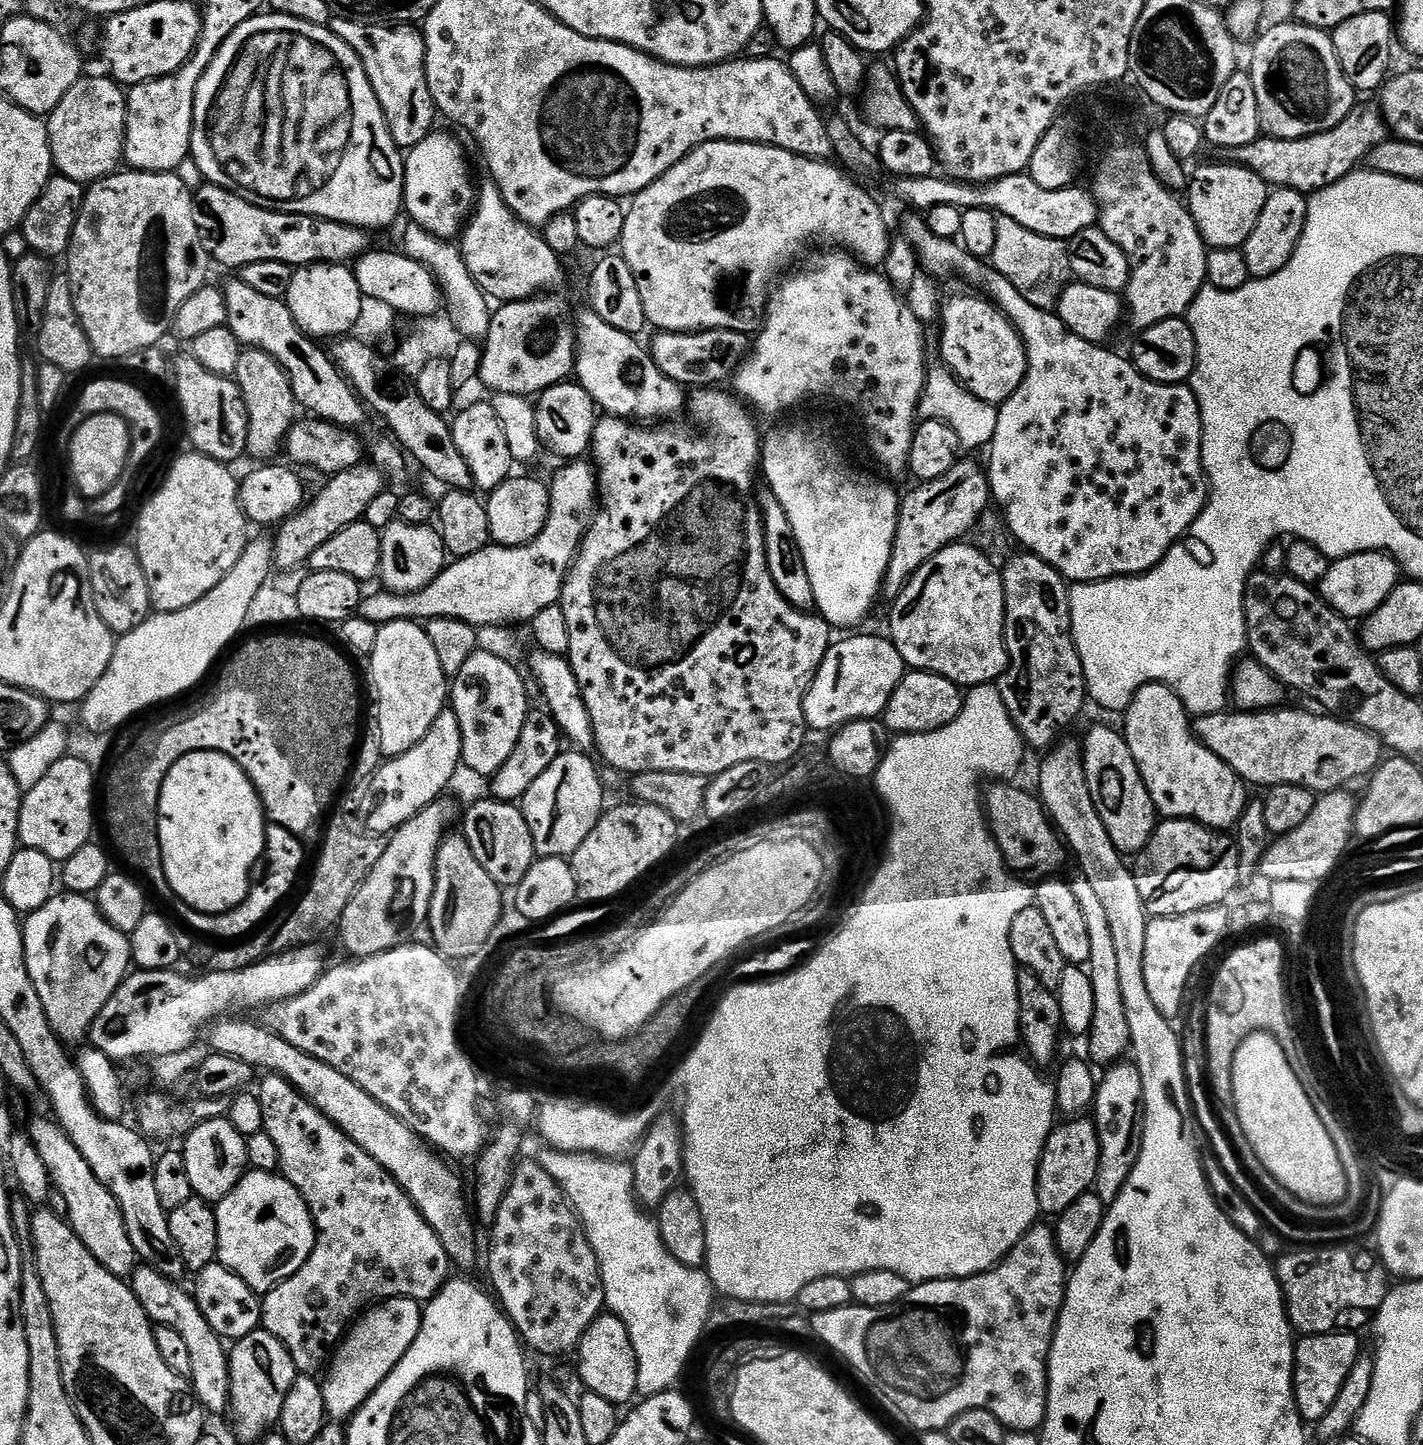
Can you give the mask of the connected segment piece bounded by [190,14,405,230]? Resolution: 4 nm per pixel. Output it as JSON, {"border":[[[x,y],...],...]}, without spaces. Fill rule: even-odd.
{"border":[[[257,14],[250,17],[246,22],[242,22],[242,26],[238,26],[238,30],[234,30],[230,34],[230,38],[226,38],[226,42],[218,50],[214,62],[210,62],[206,74],[202,74],[202,78],[198,82],[198,90],[194,98],[192,151],[190,156],[198,164],[203,179],[207,183],[216,184],[219,188],[225,188],[234,194],[238,194],[238,198],[242,198],[254,206],[262,206],[271,212],[297,212],[303,216],[317,216],[323,220],[342,222],[365,230],[384,228],[387,224],[394,223],[396,215],[402,212],[404,203],[405,157],[402,155],[401,149],[397,148],[394,138],[390,134],[388,123],[382,114],[382,106],[374,94],[374,86],[366,74],[364,63],[360,61],[358,54],[349,44],[342,42],[342,38],[333,34],[331,27],[302,22],[298,18],[290,18],[289,16],[264,15]],[[284,28],[300,30],[306,36],[310,36],[314,40],[320,40],[322,44],[326,44],[330,50],[334,50],[338,54],[338,58],[346,64],[346,68],[352,70],[350,72],[350,90],[352,90],[352,100],[354,100],[354,138],[352,138],[352,146],[350,146],[350,150],[344,158],[344,164],[340,168],[334,166],[332,182],[320,194],[316,194],[314,198],[308,198],[304,202],[300,202],[300,132],[304,132],[304,118],[306,118],[306,108],[308,108],[308,100],[310,100],[308,90],[314,86],[312,66],[310,68],[304,66],[304,68],[298,68],[298,70],[290,70],[288,66],[284,66],[284,72],[282,72],[282,78],[280,78],[280,90],[274,94],[274,188],[268,188],[268,130],[270,130],[270,126],[264,130],[264,184],[262,184],[260,132],[258,132],[260,102],[264,98],[266,106],[270,108],[270,100],[268,100],[270,76],[272,76],[274,66],[276,66],[278,54],[286,50],[276,40],[276,36],[280,38],[280,32],[284,32]]]}

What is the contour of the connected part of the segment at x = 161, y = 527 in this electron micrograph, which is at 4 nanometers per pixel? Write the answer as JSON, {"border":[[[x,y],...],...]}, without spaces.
{"border":[[[188,450],[185,456],[173,462],[164,485],[145,502],[136,520],[134,547],[142,562],[150,602],[156,612],[177,612],[186,606],[194,606],[194,602],[210,594],[210,590],[214,590],[214,586],[218,586],[218,582],[222,582],[230,570],[234,570],[234,562],[242,558],[250,539],[250,521],[240,505],[240,480],[232,470],[220,460]]]}

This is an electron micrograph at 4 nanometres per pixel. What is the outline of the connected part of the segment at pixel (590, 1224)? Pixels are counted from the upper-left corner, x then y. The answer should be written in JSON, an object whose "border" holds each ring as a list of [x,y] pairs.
{"border":[[[536,1140],[527,1141],[527,1155],[529,1152],[532,1155],[529,1157],[535,1164],[542,1166],[542,1170],[546,1170],[550,1178],[558,1182],[568,1203],[572,1205],[572,1211],[584,1227],[586,1238],[598,1258],[607,1311],[617,1316],[622,1326],[626,1326],[626,1334],[630,1334],[630,1342],[638,1358],[637,1393],[647,1398],[675,1389],[676,1379],[683,1374],[700,1335],[708,1328],[708,1316],[714,1303],[712,1279],[704,1268],[682,1266],[682,1262],[678,1262],[678,1258],[674,1258],[674,1254],[666,1250],[660,1237],[659,1223],[653,1217],[651,1220],[648,1217],[651,1215],[641,1211],[636,1203],[636,1195],[632,1192],[634,1174],[631,1163],[587,1152],[560,1152],[549,1144]]]}

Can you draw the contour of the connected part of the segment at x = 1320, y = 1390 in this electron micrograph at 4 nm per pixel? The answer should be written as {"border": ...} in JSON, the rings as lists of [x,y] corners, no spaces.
{"border":[[[1331,1332],[1317,1336],[1300,1336],[1296,1340],[1292,1385],[1301,1420],[1318,1422],[1326,1418],[1326,1410],[1334,1406],[1350,1370],[1354,1370],[1354,1362],[1362,1355],[1360,1338],[1355,1332]]]}

